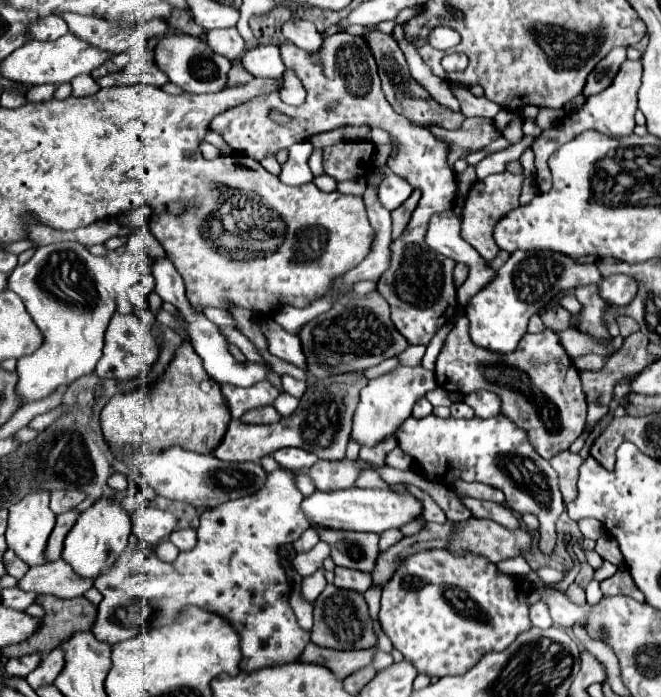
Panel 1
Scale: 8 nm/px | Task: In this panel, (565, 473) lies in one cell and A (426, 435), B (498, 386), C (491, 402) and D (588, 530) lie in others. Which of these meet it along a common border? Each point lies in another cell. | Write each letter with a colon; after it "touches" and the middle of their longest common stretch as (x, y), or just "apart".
A: touches (557, 481)
B: touches (559, 453)
C: apart
D: apart

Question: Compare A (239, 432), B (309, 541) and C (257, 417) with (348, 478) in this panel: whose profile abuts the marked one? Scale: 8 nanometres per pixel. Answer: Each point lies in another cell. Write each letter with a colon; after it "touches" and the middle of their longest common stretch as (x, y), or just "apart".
A: touches (331, 460)
B: apart
C: apart

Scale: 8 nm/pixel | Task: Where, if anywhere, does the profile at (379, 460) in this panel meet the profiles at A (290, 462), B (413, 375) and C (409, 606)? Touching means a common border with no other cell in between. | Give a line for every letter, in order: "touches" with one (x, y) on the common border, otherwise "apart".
A: apart
B: touches (378, 442)
C: apart

